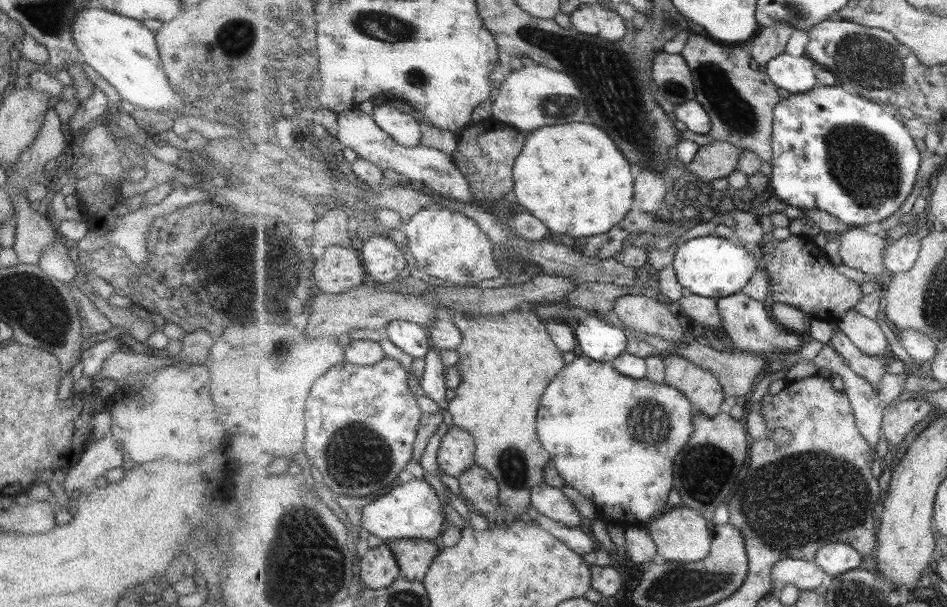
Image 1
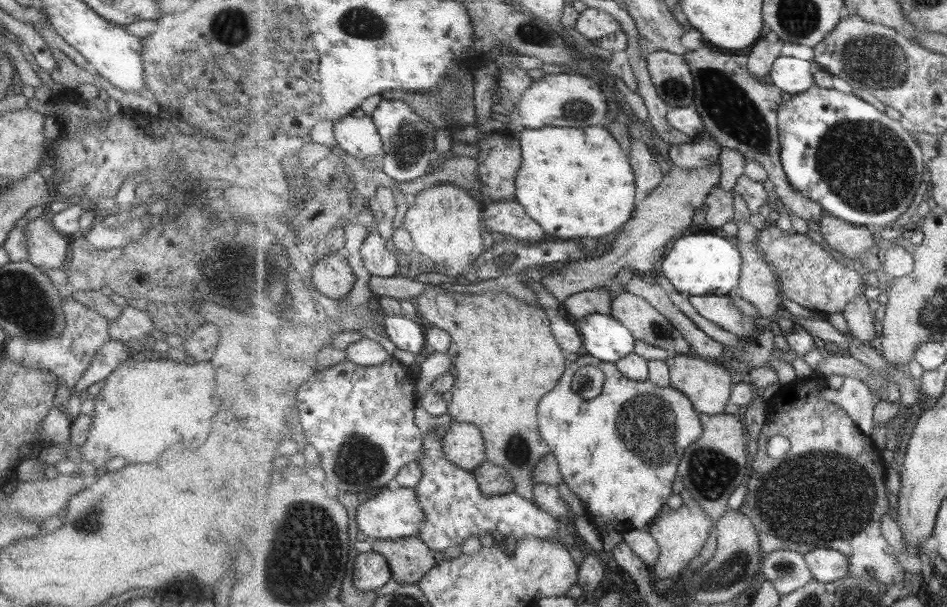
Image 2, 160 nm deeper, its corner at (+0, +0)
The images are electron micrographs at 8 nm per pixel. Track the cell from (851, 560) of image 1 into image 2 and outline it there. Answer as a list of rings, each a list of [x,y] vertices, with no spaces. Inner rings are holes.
[[[815,549],[804,557],[815,581],[835,583],[849,575],[850,560],[839,550]]]

